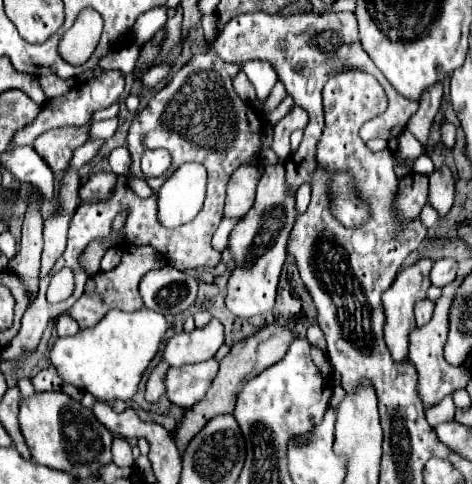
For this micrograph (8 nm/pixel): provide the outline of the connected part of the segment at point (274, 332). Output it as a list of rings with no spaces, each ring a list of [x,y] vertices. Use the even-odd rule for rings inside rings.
[[[263,326],[255,336],[247,338],[247,340],[241,340],[237,342],[231,352],[219,362],[219,372],[211,384],[211,388],[207,390],[207,396],[203,400],[199,400],[197,404],[193,404],[181,418],[181,422],[177,424],[177,428],[171,432],[171,438],[175,442],[175,446],[179,448],[179,452],[183,452],[189,444],[189,440],[193,440],[195,434],[199,434],[203,430],[203,426],[219,416],[219,414],[229,414],[235,410],[235,400],[237,400],[237,394],[241,392],[241,388],[253,378],[257,376],[259,372],[263,372],[265,368],[269,368],[271,364],[279,362],[289,344],[293,342],[293,334],[287,330],[287,328],[281,328],[281,326]]]

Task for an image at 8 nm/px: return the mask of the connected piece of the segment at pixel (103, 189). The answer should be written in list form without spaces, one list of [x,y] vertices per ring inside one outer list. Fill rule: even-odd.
[[[97,172],[91,174],[81,186],[79,186],[79,198],[91,200],[91,196],[105,196],[111,190],[111,184],[115,184],[117,176],[113,172]]]

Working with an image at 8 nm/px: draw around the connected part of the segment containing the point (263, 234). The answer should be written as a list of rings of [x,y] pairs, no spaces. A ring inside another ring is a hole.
[[[283,164],[265,166],[261,180],[257,184],[257,196],[253,208],[241,218],[241,222],[233,228],[229,246],[235,260],[235,270],[227,284],[225,304],[239,318],[253,318],[273,310],[277,280],[287,256],[285,244],[287,236],[295,224],[295,196],[287,194],[283,182],[285,168]]]

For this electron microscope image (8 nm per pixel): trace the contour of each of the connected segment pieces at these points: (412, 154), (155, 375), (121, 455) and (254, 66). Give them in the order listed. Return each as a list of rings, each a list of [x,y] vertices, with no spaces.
[[[405,130],[397,140],[399,140],[399,152],[397,154],[401,158],[405,158],[409,164],[413,164],[413,160],[423,154],[423,146],[419,144],[419,140],[409,130]]]
[[[159,364],[151,370],[151,374],[149,374],[149,378],[147,378],[147,390],[145,390],[145,400],[147,402],[157,402],[159,400],[159,396],[163,394],[163,376],[165,376],[165,372],[169,370],[169,366],[163,366],[163,368],[159,368]]]
[[[117,436],[117,438],[113,440],[113,462],[115,462],[117,466],[133,466],[131,444],[129,444],[125,438],[121,438],[121,436]]]
[[[253,60],[253,62],[247,62],[243,66],[247,78],[251,80],[251,84],[255,86],[257,90],[257,104],[255,108],[261,110],[261,104],[263,100],[267,98],[267,92],[271,92],[271,88],[275,86],[277,82],[277,76],[275,76],[275,70],[271,68],[269,62],[263,62],[263,60]]]

